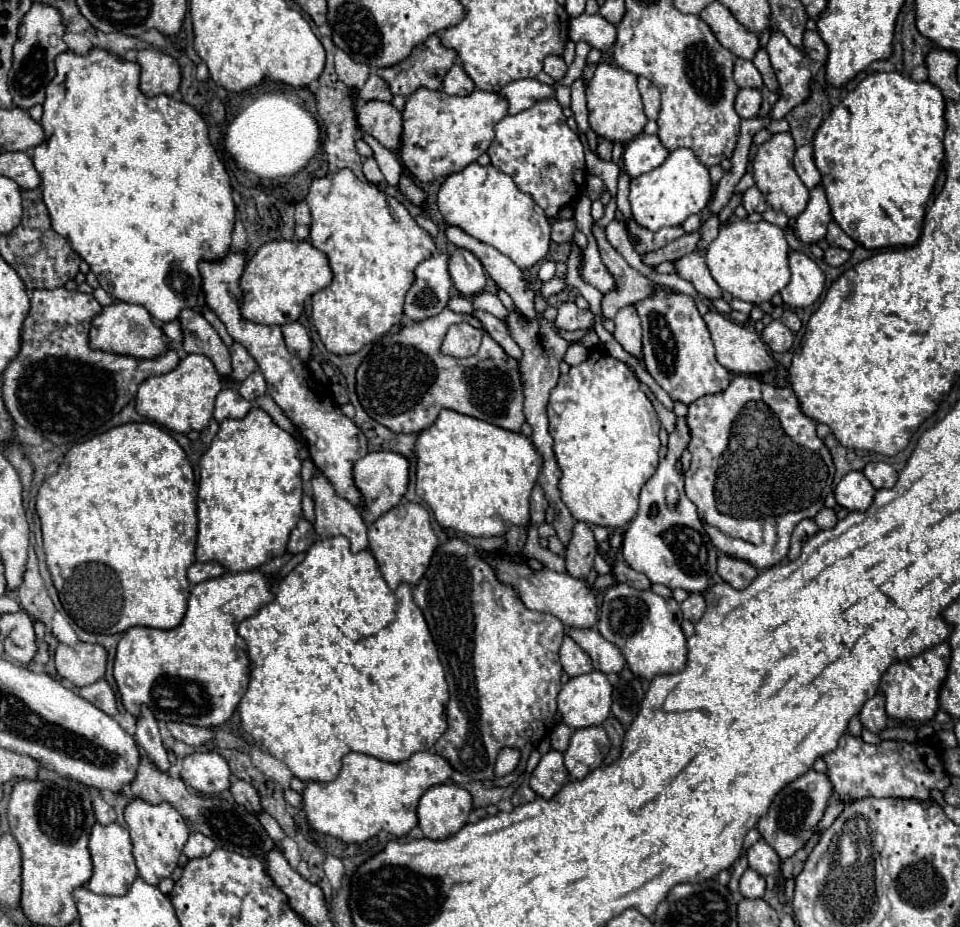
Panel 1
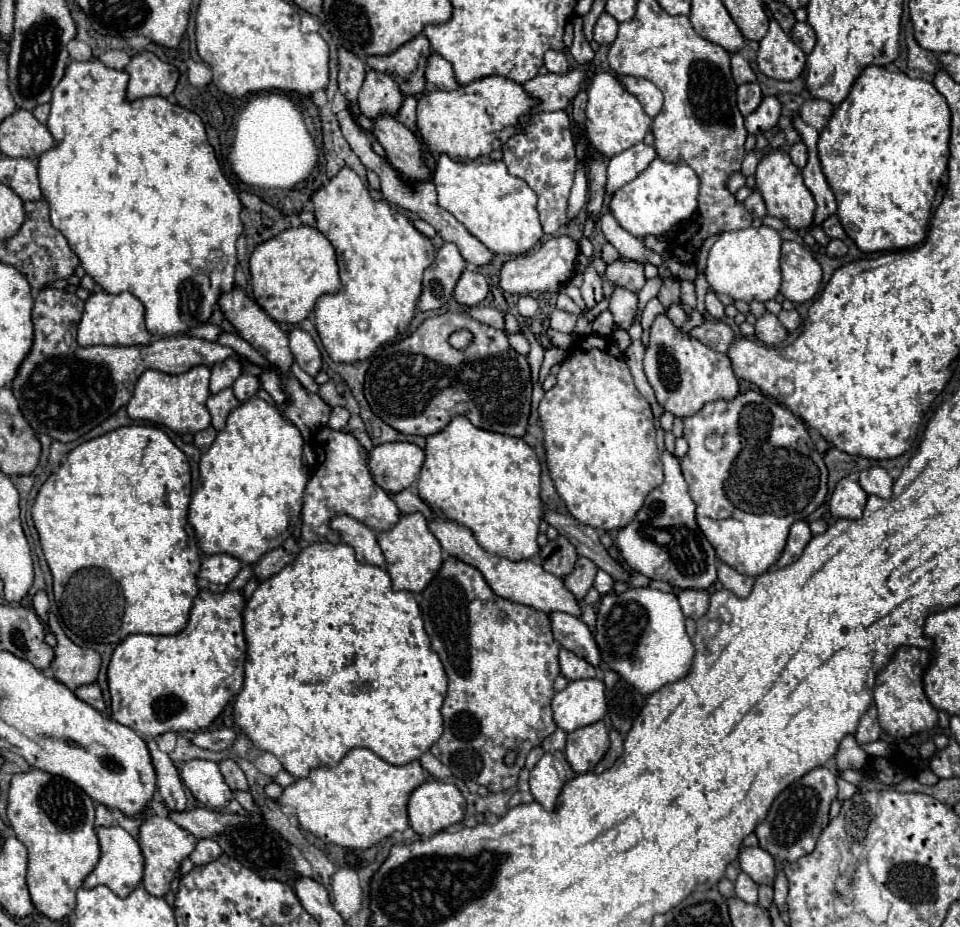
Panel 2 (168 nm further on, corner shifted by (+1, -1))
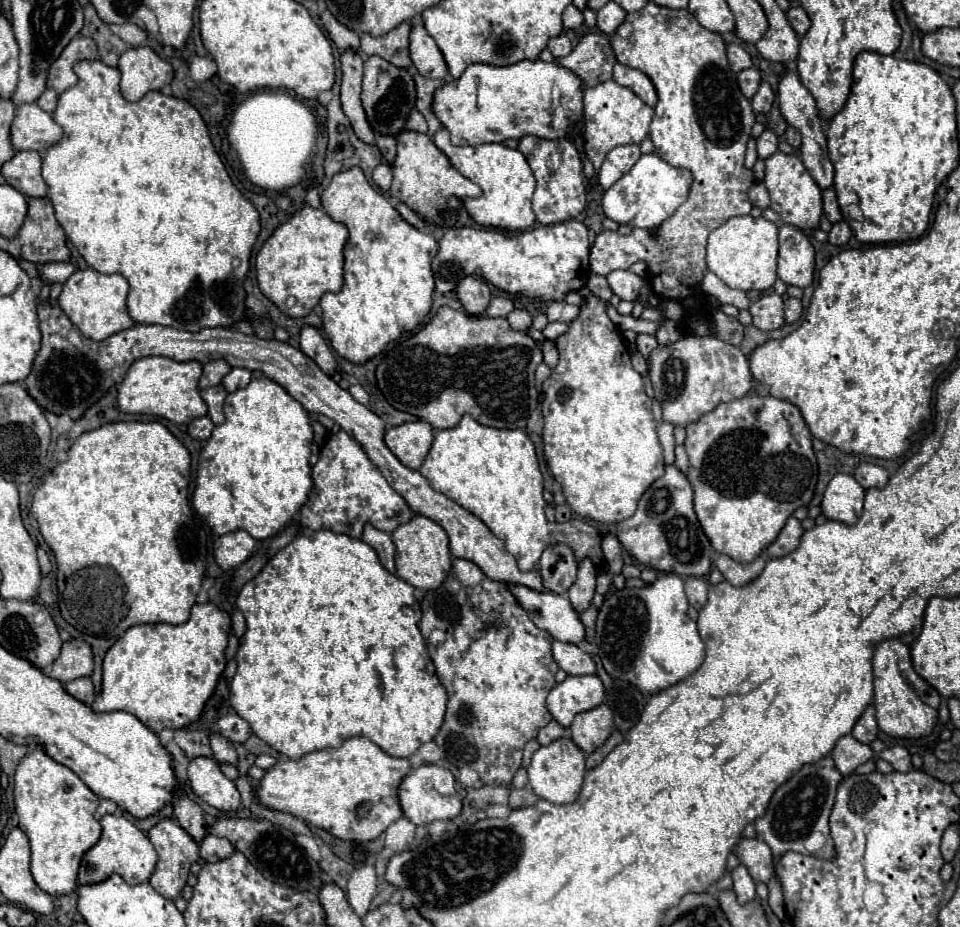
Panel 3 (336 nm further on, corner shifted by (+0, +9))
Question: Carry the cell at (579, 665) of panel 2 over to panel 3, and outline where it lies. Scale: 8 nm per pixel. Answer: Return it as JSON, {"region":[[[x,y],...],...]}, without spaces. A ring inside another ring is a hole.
{"region":[[[552,643],[552,655],[560,669],[564,669],[568,675],[592,675],[596,673],[596,665],[588,653],[584,653],[574,643]]]}

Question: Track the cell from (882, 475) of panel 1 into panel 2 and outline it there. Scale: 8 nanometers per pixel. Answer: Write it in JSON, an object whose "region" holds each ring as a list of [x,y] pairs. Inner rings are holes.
{"region":[[[883,467],[863,469],[861,477],[859,477],[859,485],[865,489],[867,495],[877,495],[883,499],[889,499],[891,491],[893,491],[893,479],[891,479],[889,471]]]}

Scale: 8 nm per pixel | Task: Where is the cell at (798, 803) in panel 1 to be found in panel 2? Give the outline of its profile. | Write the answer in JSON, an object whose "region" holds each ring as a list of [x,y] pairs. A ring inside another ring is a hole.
{"region":[[[817,767],[805,777],[791,783],[773,801],[767,819],[757,825],[755,833],[759,837],[759,847],[763,847],[775,861],[797,861],[799,857],[813,851],[819,833],[827,827],[829,805],[837,797],[837,777],[827,767]]]}

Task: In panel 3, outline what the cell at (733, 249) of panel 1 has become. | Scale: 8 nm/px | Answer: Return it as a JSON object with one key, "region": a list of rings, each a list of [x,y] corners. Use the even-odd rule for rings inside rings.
{"region":[[[732,217],[722,227],[714,229],[708,237],[706,263],[708,269],[720,277],[728,287],[750,291],[766,291],[776,281],[776,261],[778,261],[778,227],[764,217]]]}

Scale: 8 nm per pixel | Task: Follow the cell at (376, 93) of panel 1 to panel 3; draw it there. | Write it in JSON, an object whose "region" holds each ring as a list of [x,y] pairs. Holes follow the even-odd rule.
{"region":[[[368,57],[364,61],[364,81],[362,81],[362,105],[366,119],[376,135],[396,137],[406,131],[406,121],[416,103],[416,87],[408,69],[400,69],[382,57]]]}

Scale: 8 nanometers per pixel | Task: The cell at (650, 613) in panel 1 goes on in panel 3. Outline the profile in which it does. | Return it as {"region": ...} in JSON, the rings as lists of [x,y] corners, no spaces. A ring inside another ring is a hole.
{"region":[[[676,573],[660,575],[644,589],[626,587],[622,591],[614,589],[608,593],[596,619],[596,647],[606,673],[614,679],[628,681],[644,695],[660,693],[660,689],[668,689],[668,685],[676,685],[676,681],[690,677],[704,663],[704,641],[700,639],[696,623],[686,615],[686,609],[688,601],[684,595],[684,581],[676,577]]]}

